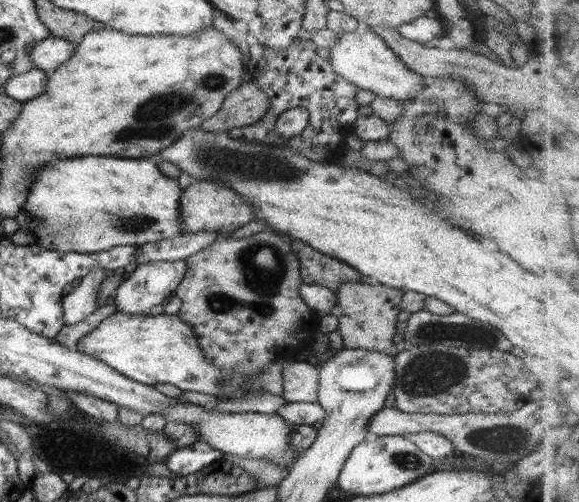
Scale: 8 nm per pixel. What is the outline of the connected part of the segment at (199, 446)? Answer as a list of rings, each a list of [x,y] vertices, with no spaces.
[[[198,440],[192,445],[174,450],[166,459],[166,467],[172,474],[184,477],[202,471],[224,453]]]

